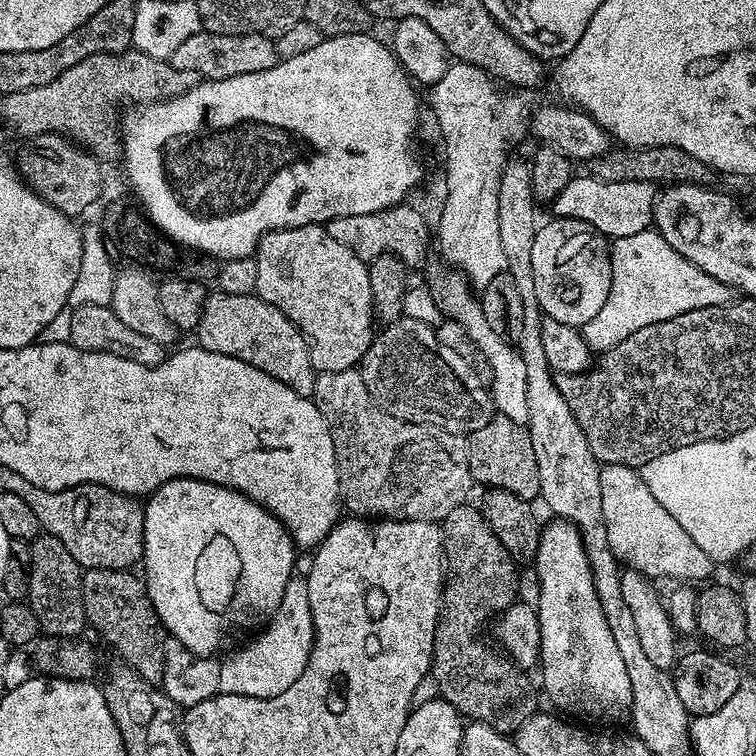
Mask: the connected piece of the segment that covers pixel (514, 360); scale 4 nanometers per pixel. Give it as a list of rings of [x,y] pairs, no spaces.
[[[451,270],[452,272],[444,272],[441,276],[436,276],[430,283],[430,291],[437,306],[440,307],[441,317],[453,320],[466,335],[472,339],[472,344],[478,351],[484,355],[484,360],[488,363],[488,368],[492,371],[492,384],[490,380],[490,391],[492,393],[492,403],[495,411],[501,416],[510,418],[514,422],[522,425],[528,423],[528,399],[526,398],[526,362],[520,357],[519,351],[509,341],[503,340],[498,334],[494,334],[494,330],[490,330],[490,322],[486,322],[486,314],[482,314],[482,306],[479,299],[474,298],[474,288],[467,276],[459,270]]]

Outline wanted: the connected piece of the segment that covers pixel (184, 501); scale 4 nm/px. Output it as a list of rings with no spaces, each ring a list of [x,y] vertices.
[[[187,476],[158,486],[158,490],[147,497],[144,504],[144,558],[142,561],[144,572],[142,571],[142,579],[145,586],[148,587],[150,602],[158,614],[161,624],[164,625],[165,633],[171,639],[182,642],[182,646],[186,646],[186,650],[199,656],[215,657],[220,654],[216,652],[225,651],[224,653],[227,653],[233,645],[245,639],[244,632],[253,631],[252,633],[255,633],[257,630],[263,629],[264,625],[272,619],[274,610],[278,610],[278,602],[282,602],[282,593],[286,591],[286,582],[294,579],[292,567],[296,564],[296,555],[298,555],[298,549],[293,544],[292,536],[284,527],[283,522],[274,514],[267,512],[258,502],[246,498],[241,492],[234,491],[233,488],[218,486],[214,482],[205,480],[195,480]]]

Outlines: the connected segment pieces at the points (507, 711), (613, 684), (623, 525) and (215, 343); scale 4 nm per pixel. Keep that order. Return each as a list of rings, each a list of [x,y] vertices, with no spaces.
[[[468,502],[460,504],[442,521],[446,571],[430,676],[433,681],[436,679],[436,688],[440,691],[437,693],[456,707],[461,717],[505,734],[515,734],[536,715],[536,692],[524,677],[527,675],[518,670],[503,651],[479,640],[479,636],[484,623],[486,628],[494,614],[505,612],[511,604],[517,603],[518,564],[506,546],[498,542],[494,530],[490,530],[483,511],[470,505]]]
[[[552,518],[543,525],[538,550],[534,557],[536,564],[536,580],[540,583],[540,604],[535,605],[540,623],[540,663],[538,673],[540,680],[544,683],[544,692],[548,695],[548,700],[553,704],[553,709],[564,712],[577,712],[580,716],[589,716],[592,720],[620,720],[629,715],[632,711],[632,695],[630,694],[630,677],[626,674],[626,665],[622,663],[622,657],[618,651],[618,645],[614,643],[614,634],[610,634],[610,625],[606,622],[606,614],[602,614],[602,602],[598,602],[598,590],[594,590],[594,574],[590,570],[590,558],[586,558],[586,546],[580,537],[580,531],[571,524],[569,520]]]
[[[621,464],[603,465],[599,474],[602,486],[602,512],[606,519],[607,541],[619,563],[652,580],[668,578],[672,582],[709,581],[716,567],[711,553],[699,549],[674,516],[667,512],[657,496],[650,493],[645,477]]]
[[[216,290],[205,299],[202,318],[194,330],[195,343],[199,347],[226,354],[230,358],[238,358],[258,370],[262,374],[270,374],[270,378],[278,378],[294,394],[310,398],[314,392],[314,382],[318,375],[310,362],[310,347],[303,334],[296,329],[294,322],[282,314],[272,304],[267,304],[259,296],[243,296],[242,294],[226,294]]]

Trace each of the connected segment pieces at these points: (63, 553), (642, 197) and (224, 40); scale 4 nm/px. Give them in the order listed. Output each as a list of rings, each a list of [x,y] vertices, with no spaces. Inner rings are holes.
[[[48,533],[31,541],[29,548],[31,552],[26,603],[34,611],[41,633],[68,639],[79,637],[87,625],[84,599],[81,594],[83,573],[80,564],[58,538],[54,538]]]
[[[587,174],[581,176],[572,177],[564,190],[551,201],[550,208],[553,208],[555,217],[584,221],[610,240],[642,233],[653,225],[659,185],[652,182],[602,182]]]
[[[193,30],[175,45],[170,63],[178,70],[194,70],[206,80],[234,78],[238,74],[254,74],[258,70],[270,70],[281,59],[276,52],[276,41],[262,34],[214,34]]]

